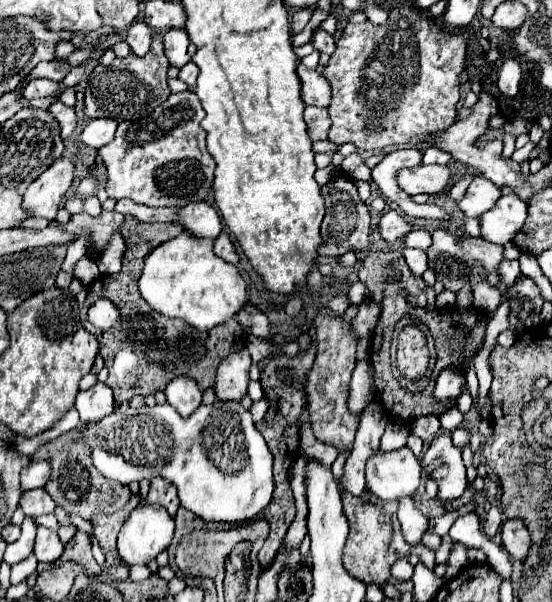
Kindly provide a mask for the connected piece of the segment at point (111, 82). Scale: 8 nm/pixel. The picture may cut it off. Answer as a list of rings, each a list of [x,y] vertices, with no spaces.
[[[154,34],[152,50],[144,58],[136,58],[130,54],[128,58],[116,58],[110,66],[98,64],[88,78],[84,90],[84,114],[88,118],[112,118],[116,122],[124,120],[140,120],[154,112],[168,96],[170,88],[166,84],[166,72],[170,64],[164,54],[162,34]]]

